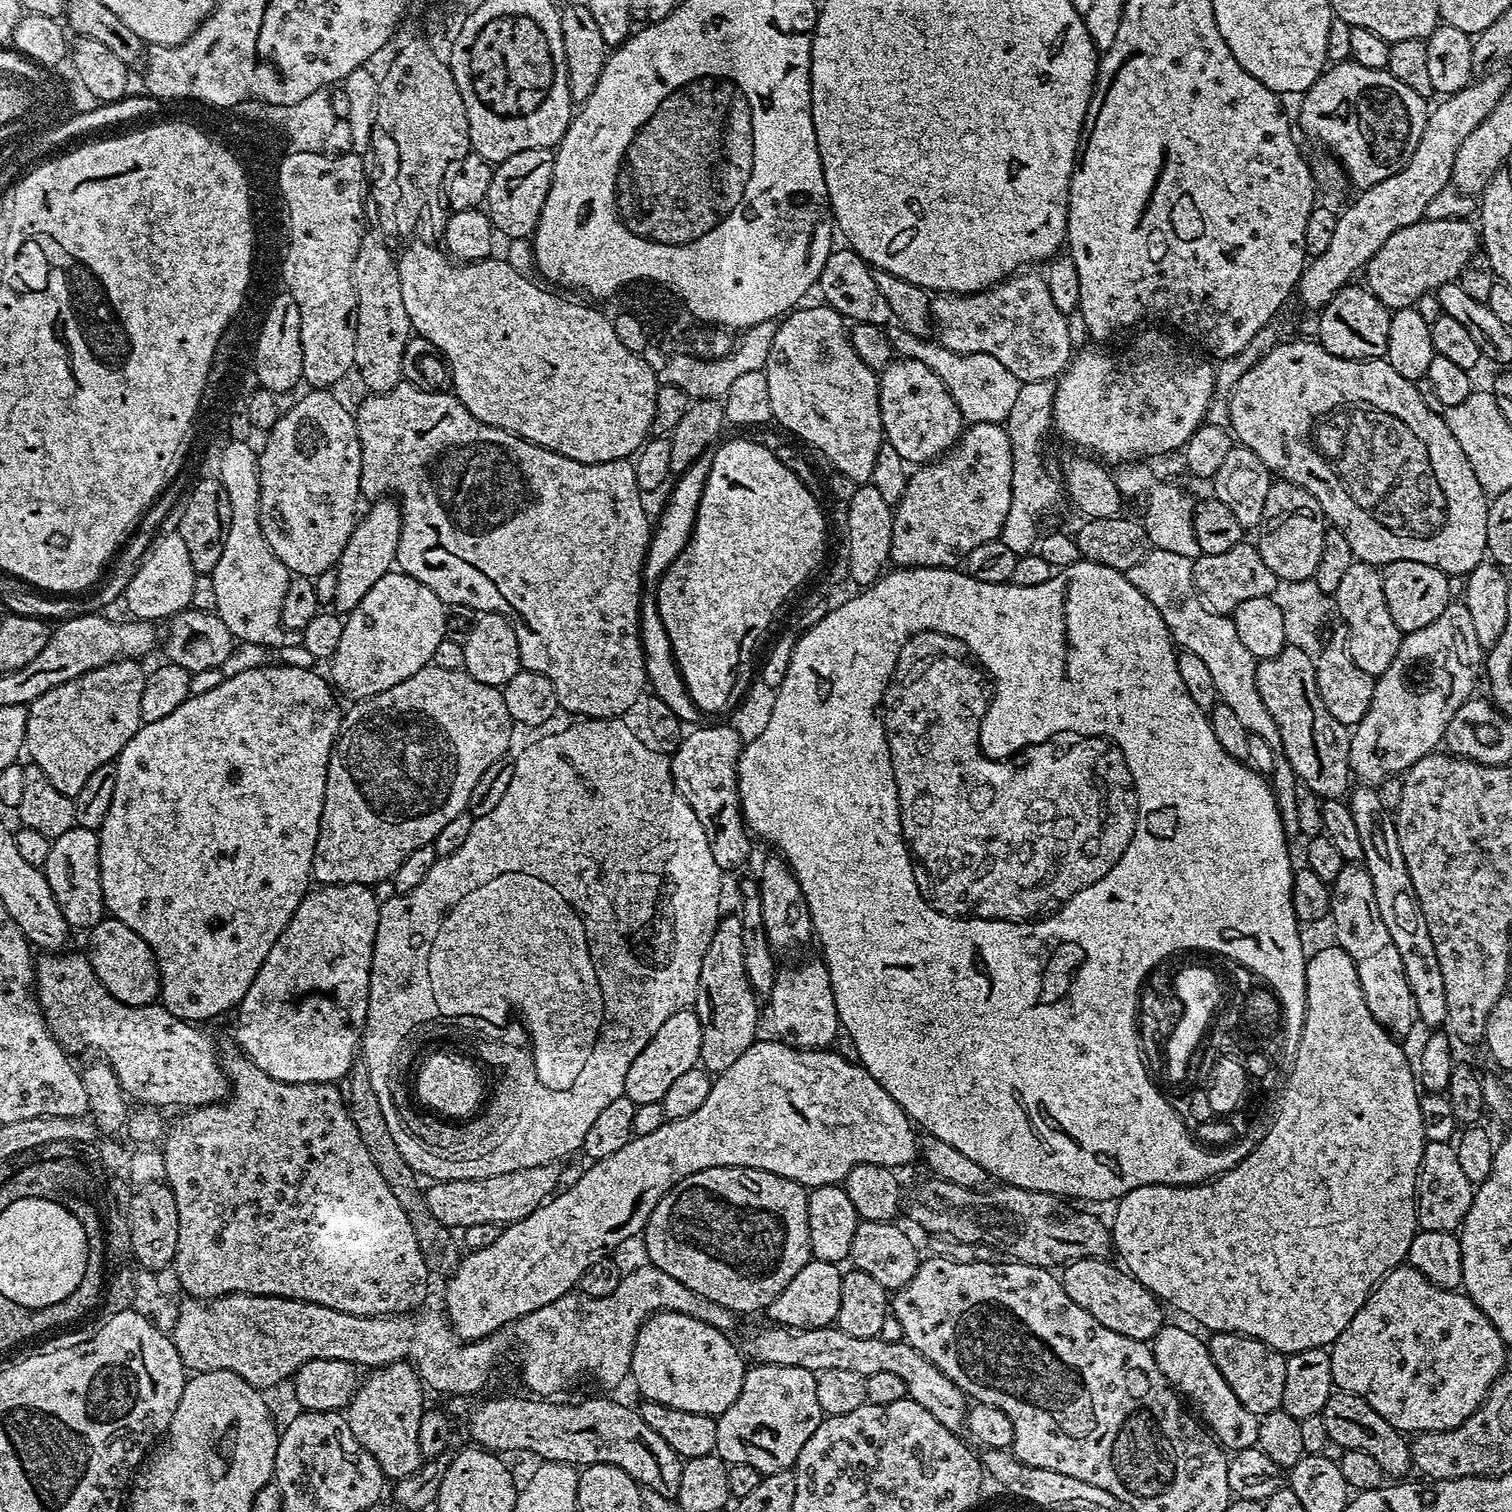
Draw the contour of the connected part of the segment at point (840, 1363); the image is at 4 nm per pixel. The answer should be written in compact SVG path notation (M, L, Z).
M768 1326L765 1332L750 1333L745 1338L744 1344L742 1340L742 1348L747 1359L756 1364L802 1366L802 1370L810 1370L817 1374L826 1370L851 1370L853 1374L862 1374L863 1376L879 1374L881 1370L887 1370L890 1374L898 1374L898 1378L902 1378L902 1382L906 1382L908 1396L911 1400L918 1402L918 1406L926 1406L926 1410L930 1410L930 1414L934 1414L934 1418L938 1418L938 1422L942 1426L946 1426L946 1430L957 1434L963 1433L968 1423L969 1397L965 1396L961 1388L954 1382L950 1382L950 1378L946 1378L946 1374L942 1374L942 1370L938 1366L934 1366L934 1362L930 1362L922 1354L918 1354L918 1350L914 1350L906 1342L901 1342L899 1339L897 1339L898 1341L884 1339L883 1335L874 1338L854 1338L851 1334L846 1334L841 1328L835 1326L827 1328Z

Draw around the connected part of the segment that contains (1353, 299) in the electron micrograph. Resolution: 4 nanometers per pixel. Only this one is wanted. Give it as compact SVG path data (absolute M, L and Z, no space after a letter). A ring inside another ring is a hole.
M1349 282L1339 288L1325 308L1318 312L1318 343L1330 354L1347 360L1375 360L1383 357L1390 342L1392 312L1367 286Z

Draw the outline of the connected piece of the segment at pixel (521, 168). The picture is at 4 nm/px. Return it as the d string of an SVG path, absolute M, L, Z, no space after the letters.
M553 149L522 150L522 154L510 154L502 163L495 165L490 178L490 190L486 201L486 211L497 233L512 240L531 237L536 231L546 194L554 174L556 157Z

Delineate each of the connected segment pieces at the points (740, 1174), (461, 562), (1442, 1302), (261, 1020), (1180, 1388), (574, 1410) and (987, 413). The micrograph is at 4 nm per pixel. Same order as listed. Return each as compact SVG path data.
M711 1168L690 1174L654 1206L654 1214L650 1214L642 1233L647 1259L658 1270L666 1270L670 1278L678 1278L682 1286L690 1286L690 1290L718 1302L718 1306L726 1306L726 1310L763 1313L790 1286L790 1278L812 1259L808 1193L804 1185L766 1170Z
M402 382L398 386L394 386L394 390L389 392L377 392L375 394L365 395L365 400L361 402L360 409L355 409L356 429L358 430L358 442L362 450L362 474L360 475L360 490L365 497L380 498L385 494L392 493L400 504L400 513L402 514L402 532L398 538L398 550L396 551L396 564L399 571L404 572L408 576L412 576L418 582L422 582L422 586L430 586L430 590L434 590L434 594L438 594L438 598L445 606L453 604L465 604L470 606L472 611L479 614L481 612L497 612L500 616L510 622L510 626L514 630L514 634L518 638L518 650L520 651L520 663L529 672L540 672L546 678L550 678L550 686L554 686L554 694L556 695L557 705L561 709L564 708L568 712L573 712L576 718L591 718L593 720L610 720L613 718L623 717L623 712L632 712L636 707L638 698L645 695L646 677L644 675L644 647L640 645L640 598L642 595L642 573L644 570L644 554L648 546L649 540L652 538L653 525L648 524L648 512L644 509L645 497L640 491L638 482L634 478L634 463L631 459L615 460L614 462L598 462L597 464L587 464L586 462L578 462L574 458L566 458L562 454L558 454L549 448L543 448L537 444L532 444L528 440L523 440L521 436L510 434L506 430L498 430L494 426L486 426L482 422L478 422L478 418L474 418L474 414L470 414L470 410L466 410L466 406L462 406L462 402L451 391L443 392L427 392L426 390L418 390L413 384Z
M1401 1266L1388 1273L1377 1284L1375 1290L1366 1298L1362 1310L1358 1310L1358 1314L1350 1318L1350 1326L1346 1326L1346 1330L1342 1330L1342 1334L1330 1345L1332 1382L1339 1391L1349 1392L1370 1402L1370 1406L1374 1406L1374 1410L1378 1410L1378 1414L1382 1414L1382 1418L1386 1418L1390 1426L1394 1426L1399 1432L1405 1434L1449 1432L1451 1428L1462 1426L1462 1422L1466 1422L1466 1418L1470 1418L1470 1414L1474 1414L1474 1410L1478 1410L1478 1406L1488 1397L1490 1386L1504 1372L1505 1347L1504 1339L1500 1337L1498 1330L1494 1330L1486 1314L1482 1314L1482 1310L1478 1310L1478 1306L1474 1306L1474 1302L1469 1296L1465 1296L1463 1291L1440 1288L1437 1284L1431 1284L1417 1268Z
M325 884L313 887L304 895L286 930L282 930L278 942L270 946L266 962L262 962L254 982L250 982L250 990L246 990L234 1012L239 1051L248 1056L258 1070L291 1084L340 1082L351 1070L368 1017L370 970L380 906L366 884Z
M1168 1322L1152 1337L1150 1347L1158 1362L1158 1370L1162 1370L1162 1374L1171 1382L1173 1388L1191 1405L1195 1415L1225 1449L1233 1453L1255 1449L1260 1417L1250 1414L1250 1410L1246 1410L1246 1406L1238 1402L1234 1390L1226 1386L1226 1378L1222 1378L1218 1366L1214 1366L1214 1358L1210 1358L1207 1343L1203 1339L1200 1341L1191 1332L1193 1329L1188 1328L1179 1328L1178 1325Z
M500 1396L497 1400L484 1400L472 1412L472 1417L468 1420L468 1432L473 1436L475 1443L479 1447L497 1454L508 1450L528 1450L541 1457L543 1461L556 1461L558 1463L571 1464L573 1466L587 1466L589 1464L613 1464L622 1470L626 1470L626 1474L630 1474L630 1478L634 1478L639 1485L650 1486L655 1492L664 1495L666 1498L675 1501L678 1494L678 1485L682 1482L682 1466L684 1460L674 1450L670 1450L670 1446L666 1446L666 1442L658 1434L654 1434L654 1430L650 1430L650 1426L646 1426L644 1419L640 1417L639 1411L635 1407L627 1408L624 1404L619 1404L616 1400L584 1400L581 1404L552 1404L548 1398L528 1398L532 1400L523 1400L520 1396Z
M897 324L889 325L885 332L892 346L893 353L901 359L916 360L934 371L943 384L950 390L960 413L967 423L990 422L1005 423L1018 398L1021 383L1010 373L997 358L986 353L954 353L939 342L910 334Z

